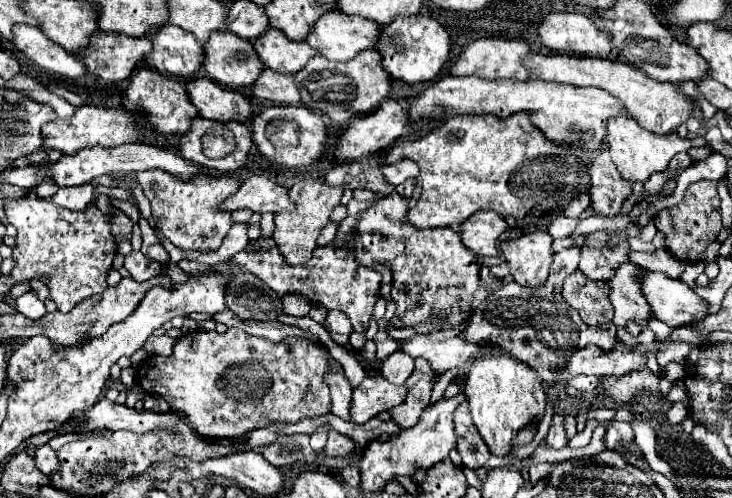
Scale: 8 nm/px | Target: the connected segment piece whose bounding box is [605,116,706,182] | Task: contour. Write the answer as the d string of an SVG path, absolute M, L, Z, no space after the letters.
M617 116L617 118L609 118L609 126L607 126L607 136L605 142L609 146L613 164L617 166L619 174L631 182L645 182L653 172L663 172L669 164L669 160L693 147L705 146L706 141L704 137L689 140L687 138L679 138L675 132L667 134L667 136L659 136L653 134L649 130L645 130L641 124L637 124L635 120L625 120L625 116Z

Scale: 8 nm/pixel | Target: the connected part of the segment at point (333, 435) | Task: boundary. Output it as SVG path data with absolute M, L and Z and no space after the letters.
M335 430L329 432L329 440L325 446L325 452L329 456L349 456L357 450L357 442L345 434L339 434Z

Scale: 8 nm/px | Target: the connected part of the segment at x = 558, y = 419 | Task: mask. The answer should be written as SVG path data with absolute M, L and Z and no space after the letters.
M555 414L553 416L553 422L551 422L551 428L549 428L549 434L547 434L547 442L551 448L563 448L567 446L567 434L563 432L565 428L565 416L563 414Z

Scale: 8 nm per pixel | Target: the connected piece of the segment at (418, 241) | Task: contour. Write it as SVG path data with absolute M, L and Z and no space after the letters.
M415 178L405 180L393 194L381 198L361 214L359 224L355 226L355 258L363 266L387 262L393 270L391 296L397 302L397 318L393 318L393 326L417 326L429 314L443 316L445 328L465 324L471 316L471 296L481 284L479 262L469 250L465 250L455 230L447 226L417 230L415 226L409 226L401 214L397 214L399 208L407 208L415 184Z

